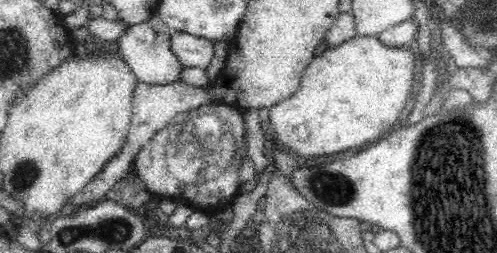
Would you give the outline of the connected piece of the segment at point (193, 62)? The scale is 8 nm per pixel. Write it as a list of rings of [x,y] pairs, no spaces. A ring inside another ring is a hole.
[[[172,30],[170,37],[172,54],[185,67],[199,67],[205,69],[210,65],[214,49],[210,40],[199,39],[186,33]]]

